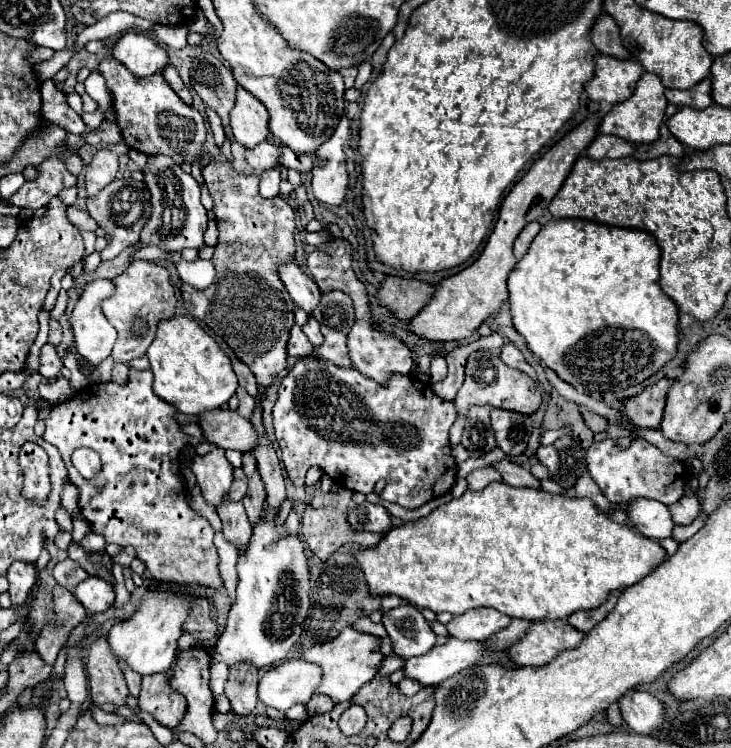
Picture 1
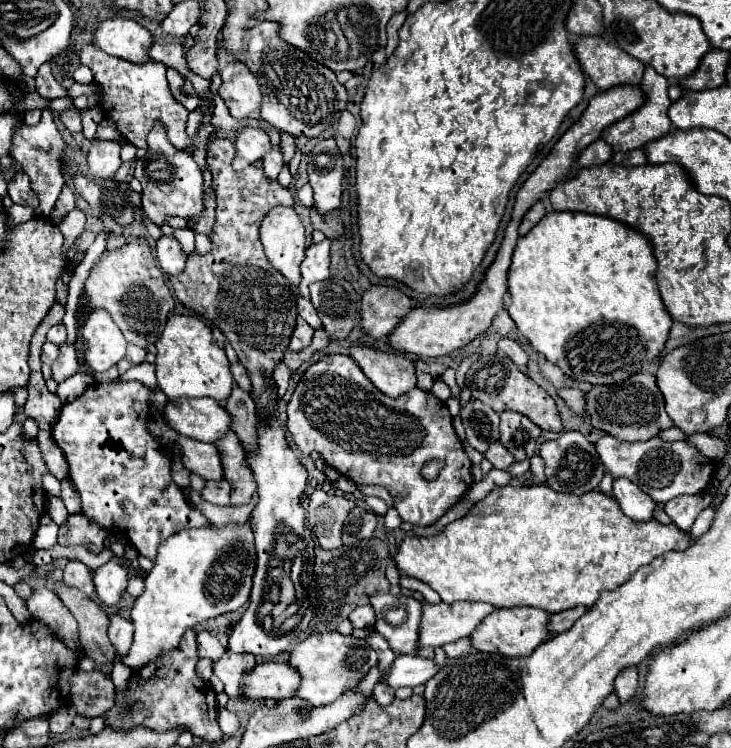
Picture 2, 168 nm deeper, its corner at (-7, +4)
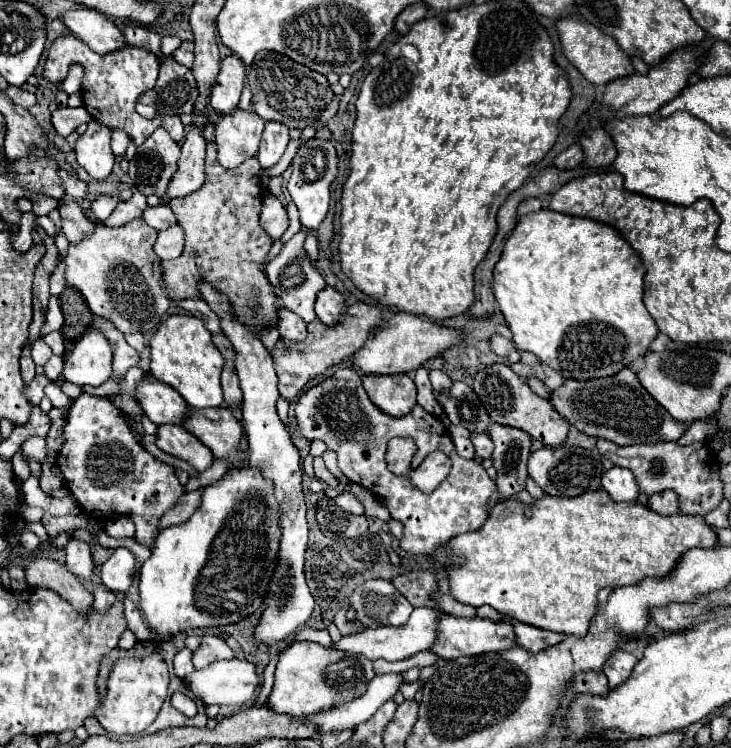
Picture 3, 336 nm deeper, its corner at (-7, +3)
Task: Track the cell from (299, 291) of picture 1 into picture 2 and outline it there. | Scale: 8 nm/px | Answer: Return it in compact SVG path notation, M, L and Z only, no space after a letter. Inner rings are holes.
M274 207L260 225L260 241L270 263L292 283L300 283L300 263L306 251L304 225L294 209Z

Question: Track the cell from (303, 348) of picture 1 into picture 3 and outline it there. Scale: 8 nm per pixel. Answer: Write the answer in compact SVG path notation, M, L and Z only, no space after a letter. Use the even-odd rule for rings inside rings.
M282 308L280 310L278 332L280 332L280 338L284 338L284 340L300 342L300 340L306 338L306 324L304 324L304 320L300 316L296 316L294 312Z

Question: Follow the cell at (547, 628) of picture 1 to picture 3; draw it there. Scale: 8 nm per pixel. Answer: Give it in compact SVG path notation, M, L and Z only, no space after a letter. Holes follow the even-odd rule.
M444 616L438 624L438 640L432 646L432 652L436 652L440 658L460 658L460 656L476 656L484 652L500 652L510 650L518 646L514 640L514 626L508 616L502 616L500 620L492 618L456 618L456 616Z

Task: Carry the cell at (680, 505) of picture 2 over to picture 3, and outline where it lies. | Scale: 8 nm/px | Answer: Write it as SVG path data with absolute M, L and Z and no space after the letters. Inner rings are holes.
M664 490L664 492L660 492L660 494L654 494L654 496L650 496L650 510L658 512L658 514L662 514L662 516L680 514L676 492Z

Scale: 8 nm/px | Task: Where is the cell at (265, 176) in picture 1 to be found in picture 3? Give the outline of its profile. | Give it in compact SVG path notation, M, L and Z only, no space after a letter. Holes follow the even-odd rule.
M266 122L260 150L258 150L258 162L262 164L262 168L272 168L282 158L286 146L288 146L288 140L290 140L288 128L284 124Z

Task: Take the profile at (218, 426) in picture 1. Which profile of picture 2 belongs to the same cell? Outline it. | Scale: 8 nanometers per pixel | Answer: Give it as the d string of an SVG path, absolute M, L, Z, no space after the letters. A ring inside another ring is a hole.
M168 399L164 421L180 435L214 443L230 431L230 415L214 399Z

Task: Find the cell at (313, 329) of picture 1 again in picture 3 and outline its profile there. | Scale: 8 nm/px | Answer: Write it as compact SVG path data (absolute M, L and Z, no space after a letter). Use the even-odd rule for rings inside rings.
M298 232L292 240L288 240L288 242L284 244L282 252L280 252L274 260L268 262L266 272L268 272L268 280L270 280L270 284L274 286L274 292L276 292L276 296L280 298L282 306L288 308L288 310L292 310L294 314L298 314L306 324L310 324L310 322L316 318L316 312L314 312L316 294L318 294L318 290L322 290L322 288L326 286L326 282L324 282L324 278L320 276L320 272L318 272L318 270L310 264L310 260L306 258L304 248L302 248L304 238L306 238L306 236L304 236L302 232Z

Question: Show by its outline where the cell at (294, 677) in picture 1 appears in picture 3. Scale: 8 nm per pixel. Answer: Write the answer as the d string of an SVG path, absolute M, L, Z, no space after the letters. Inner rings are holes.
M222 660L222 662L214 662L204 670L194 670L192 674L188 674L184 678L184 684L194 692L194 696L198 700L202 700L204 704L218 704L218 706L246 706L254 694L256 688L260 684L258 680L258 672L256 666L248 660Z

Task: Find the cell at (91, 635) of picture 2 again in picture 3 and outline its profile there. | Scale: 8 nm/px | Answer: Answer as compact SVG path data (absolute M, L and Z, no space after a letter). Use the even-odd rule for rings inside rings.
M36 558L26 568L26 582L32 588L50 588L52 592L58 592L82 616L86 616L92 610L92 594L78 582L74 574L66 570L64 564L58 564L56 560Z

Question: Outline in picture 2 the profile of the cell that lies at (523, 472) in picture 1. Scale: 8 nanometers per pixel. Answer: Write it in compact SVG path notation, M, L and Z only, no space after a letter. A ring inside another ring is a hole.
M492 443L486 451L486 459L496 467L496 469L506 469L510 465L514 465L514 459L510 459L510 453L502 447L502 443Z

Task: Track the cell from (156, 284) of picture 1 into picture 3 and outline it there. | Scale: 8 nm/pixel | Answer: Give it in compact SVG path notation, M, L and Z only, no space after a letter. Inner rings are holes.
M140 218L120 228L100 226L80 244L70 244L64 256L66 280L82 292L92 314L110 320L122 334L142 332L146 340L154 336L168 310L168 298L160 288L160 258L152 250L156 236L158 232Z

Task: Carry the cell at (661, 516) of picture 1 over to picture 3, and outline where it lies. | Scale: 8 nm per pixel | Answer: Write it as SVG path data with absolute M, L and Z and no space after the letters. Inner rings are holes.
M612 468L602 476L602 488L616 502L636 502L640 496L634 476L626 468Z

